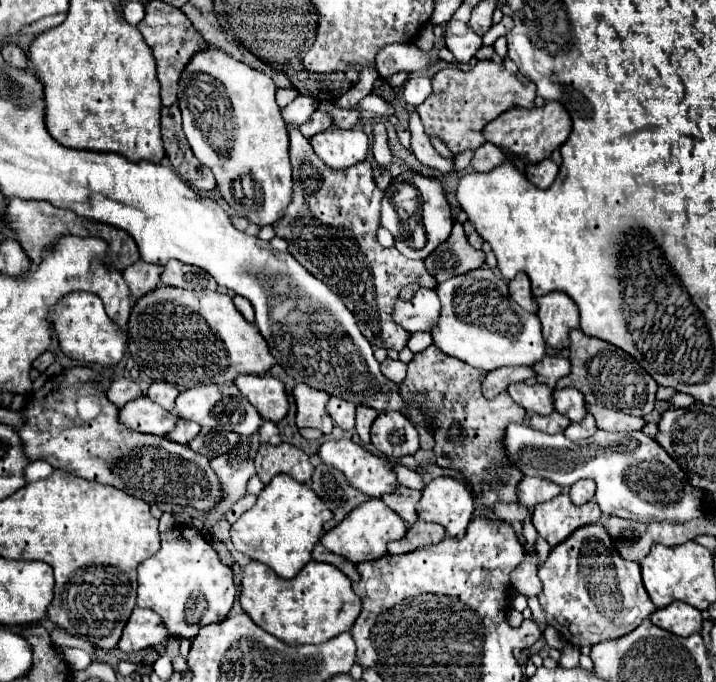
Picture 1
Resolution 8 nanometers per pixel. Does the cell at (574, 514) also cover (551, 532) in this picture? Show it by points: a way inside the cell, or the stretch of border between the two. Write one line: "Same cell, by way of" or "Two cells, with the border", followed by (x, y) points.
Same cell, by way of (562, 515)

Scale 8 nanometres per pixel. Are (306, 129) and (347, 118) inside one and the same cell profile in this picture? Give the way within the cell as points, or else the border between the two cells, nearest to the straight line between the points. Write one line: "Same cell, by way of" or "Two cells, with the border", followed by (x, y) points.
Two cells, with the border (316, 110), (319, 110), (320, 112), (323, 112), (324, 114), (327, 114), (329, 117), (331, 117), (332, 127)

